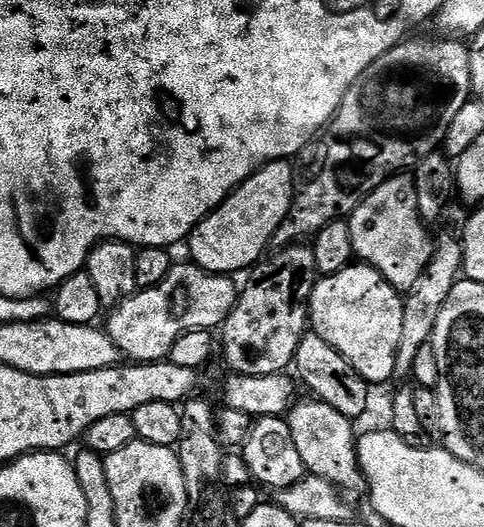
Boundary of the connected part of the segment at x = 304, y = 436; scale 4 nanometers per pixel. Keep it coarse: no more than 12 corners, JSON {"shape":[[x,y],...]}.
{"shape":[[315,399],[286,414],[305,470],[365,488],[353,418]]}

